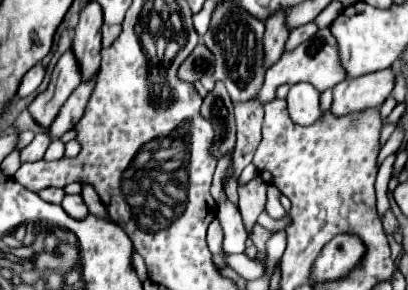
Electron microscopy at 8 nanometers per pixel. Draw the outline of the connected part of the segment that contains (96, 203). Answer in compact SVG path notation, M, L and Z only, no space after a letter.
M85 184L83 186L83 200L85 200L85 204L87 204L87 208L89 208L89 212L91 214L95 214L95 216L105 216L107 220L111 220L109 216L107 216L107 210L105 210L105 206L101 204L101 200L99 200L99 196L97 196L97 192L93 190L93 186L89 186L89 184Z

